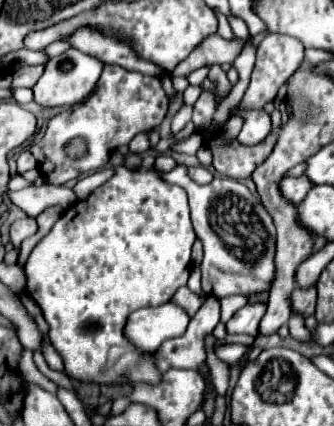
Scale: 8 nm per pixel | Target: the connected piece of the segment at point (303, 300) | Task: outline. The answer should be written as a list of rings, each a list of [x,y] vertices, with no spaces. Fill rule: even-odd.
[[[308,288],[308,290],[294,290],[294,302],[292,302],[292,310],[304,318],[312,316],[316,308],[316,288]]]

